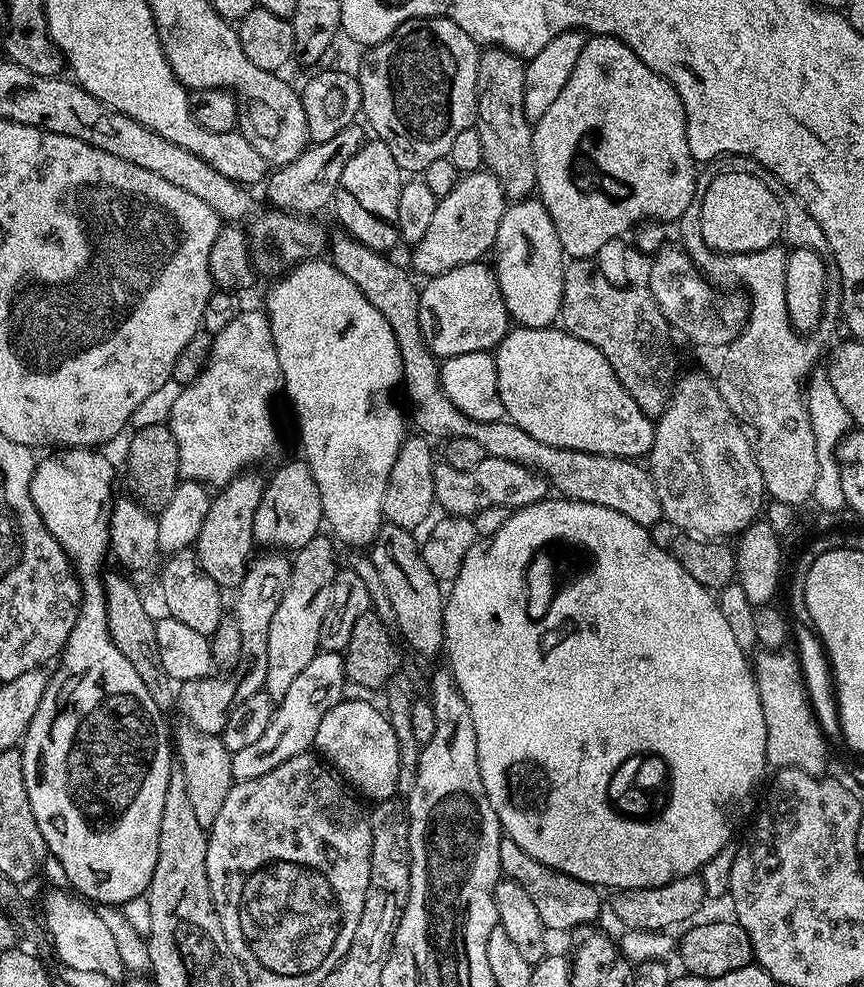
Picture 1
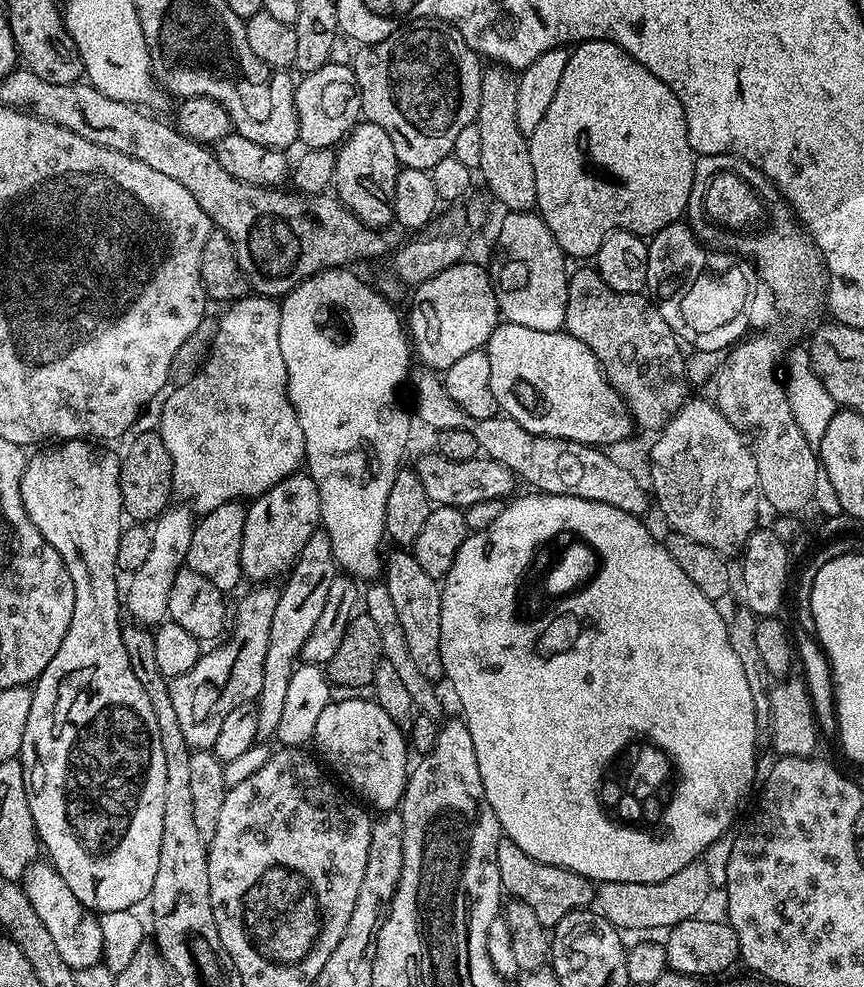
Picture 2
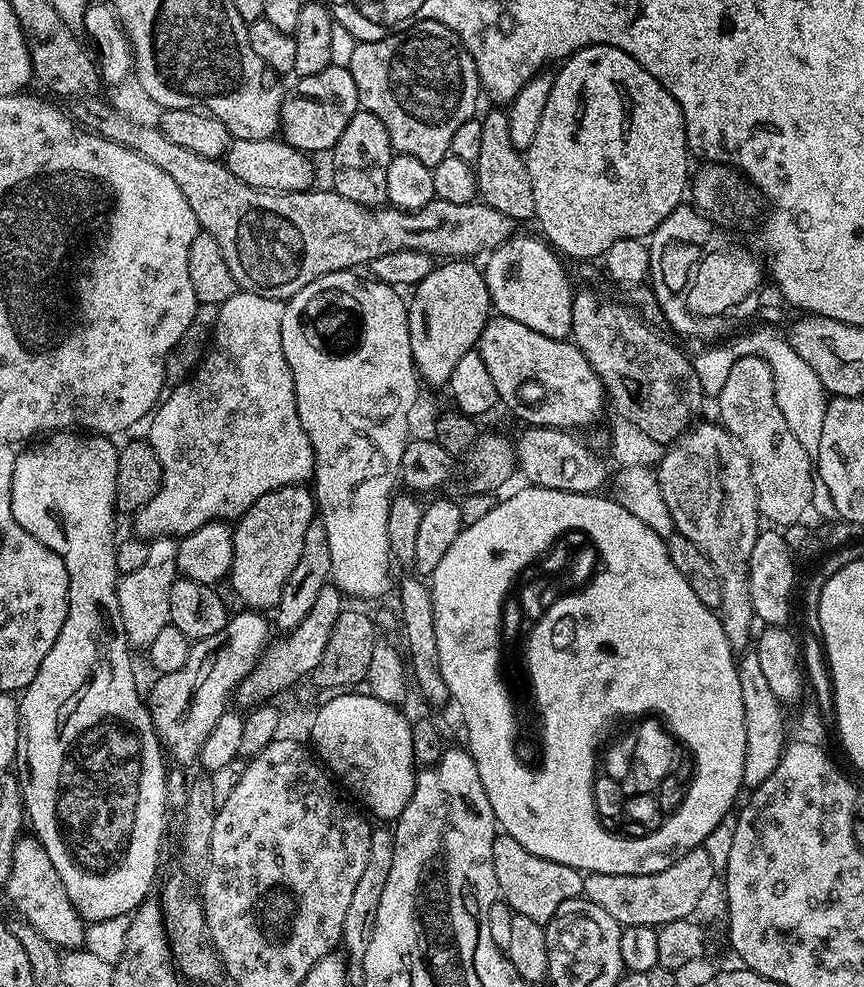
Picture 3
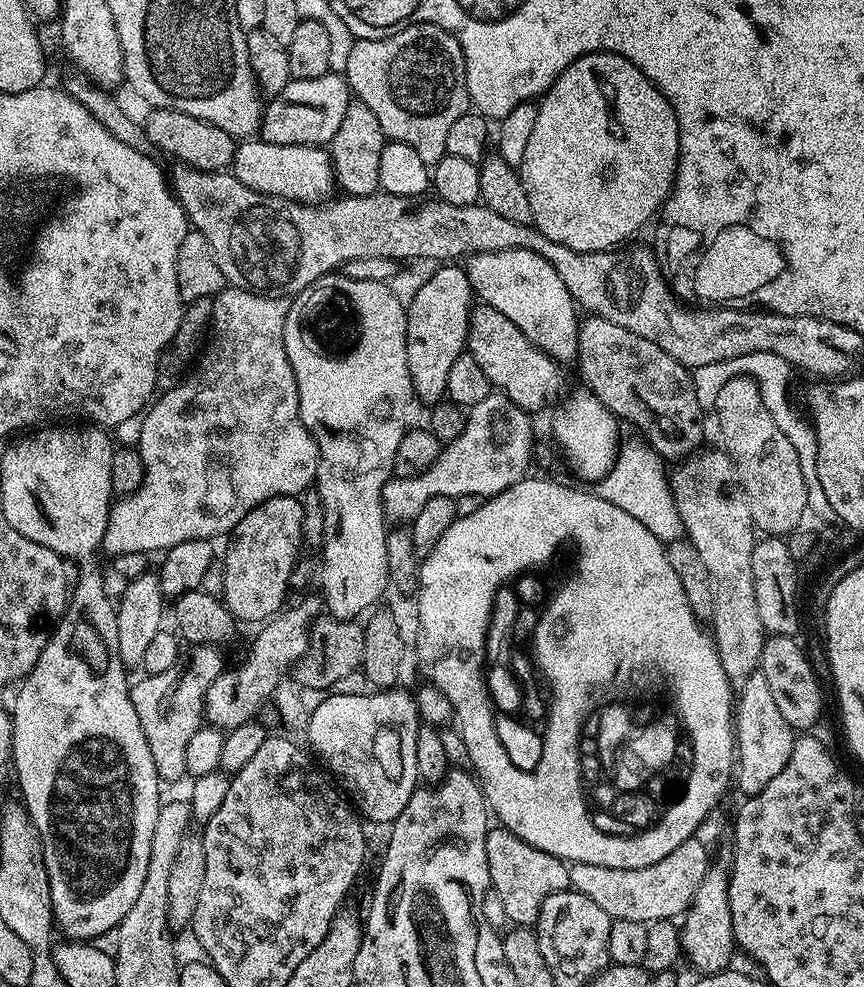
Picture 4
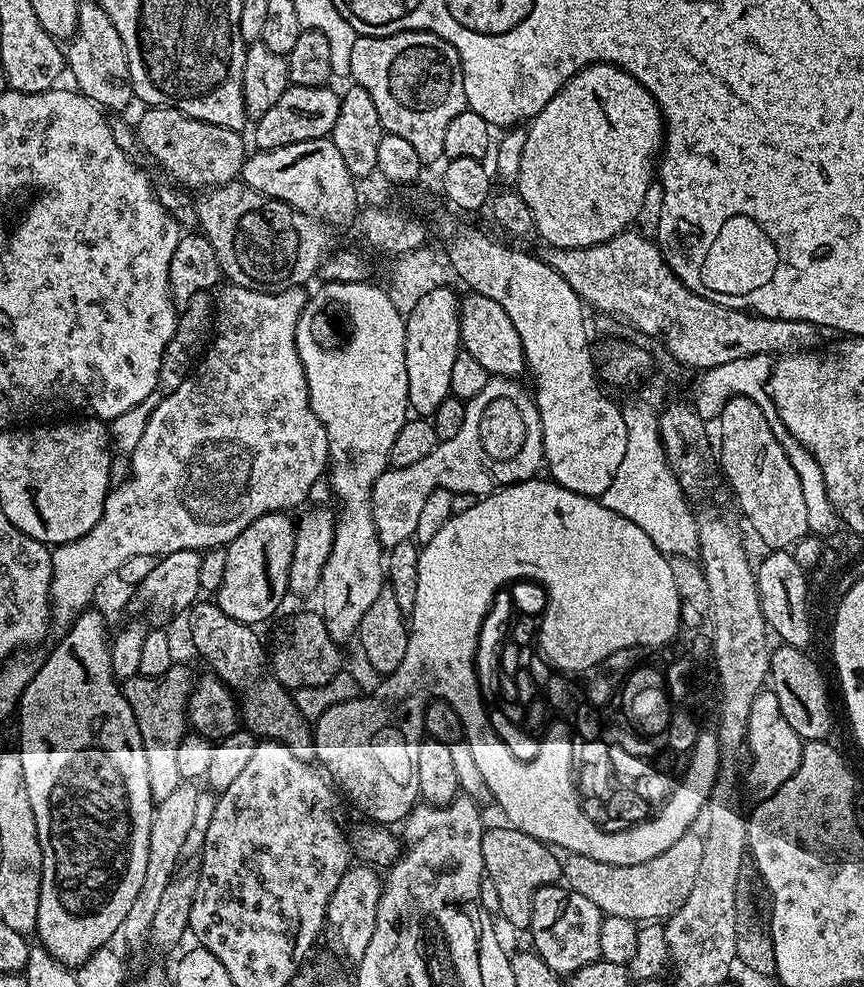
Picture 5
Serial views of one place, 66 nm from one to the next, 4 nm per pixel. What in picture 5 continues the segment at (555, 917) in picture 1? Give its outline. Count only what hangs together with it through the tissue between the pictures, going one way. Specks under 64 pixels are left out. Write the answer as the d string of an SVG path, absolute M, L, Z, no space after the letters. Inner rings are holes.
M511 826L485 827L482 834L482 862L486 880L494 883L499 897L499 915L512 928L530 929L534 894L542 886L557 883L562 876L562 860L549 845Z

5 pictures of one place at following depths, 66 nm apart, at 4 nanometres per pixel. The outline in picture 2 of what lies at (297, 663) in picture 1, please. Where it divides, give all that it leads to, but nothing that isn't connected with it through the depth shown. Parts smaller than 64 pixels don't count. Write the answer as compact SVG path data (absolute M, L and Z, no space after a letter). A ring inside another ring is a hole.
M317 530L314 534L310 534L310 542L302 546L296 563L292 565L283 581L285 584L280 588L278 606L274 606L274 622L270 622L266 666L262 670L262 690L254 701L258 710L257 741L268 742L270 741L268 739L272 740L276 736L291 674L301 659L306 638L310 638L310 630L314 630L314 626L318 623L322 606L326 606L330 594L330 582L334 582L336 575L338 575L338 565L330 538L327 532Z

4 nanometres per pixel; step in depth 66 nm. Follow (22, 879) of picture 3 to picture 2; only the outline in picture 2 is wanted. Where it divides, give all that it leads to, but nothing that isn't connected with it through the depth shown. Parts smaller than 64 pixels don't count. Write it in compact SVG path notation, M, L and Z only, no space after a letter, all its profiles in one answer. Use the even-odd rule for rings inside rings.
M35 862L24 871L22 881L26 898L30 900L34 911L46 926L54 943L58 946L58 953L73 970L94 967L103 961L102 929L97 920L97 913L86 909L78 898L74 898L74 890L66 886L66 878L58 874L58 870L48 862Z

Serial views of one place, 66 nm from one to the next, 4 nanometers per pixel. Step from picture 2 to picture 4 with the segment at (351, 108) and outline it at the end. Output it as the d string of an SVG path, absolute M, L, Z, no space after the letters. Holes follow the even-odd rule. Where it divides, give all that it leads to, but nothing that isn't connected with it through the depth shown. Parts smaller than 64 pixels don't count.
M335 71L322 78L291 79L279 96L267 101L262 114L263 139L269 144L327 145L338 134L338 126L342 126L349 103L347 79Z

